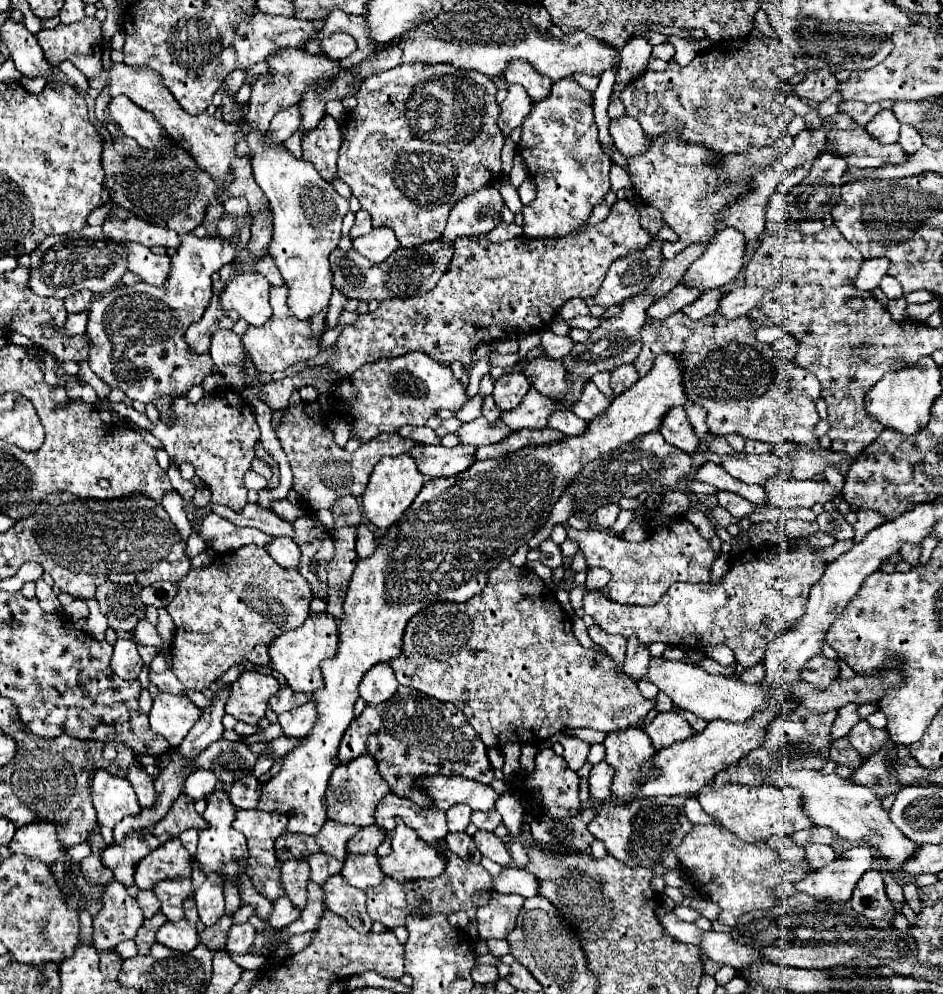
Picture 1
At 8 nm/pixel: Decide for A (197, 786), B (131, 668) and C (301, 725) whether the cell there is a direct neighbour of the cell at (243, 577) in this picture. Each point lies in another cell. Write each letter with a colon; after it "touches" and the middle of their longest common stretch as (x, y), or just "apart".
A: apart
B: apart
C: apart

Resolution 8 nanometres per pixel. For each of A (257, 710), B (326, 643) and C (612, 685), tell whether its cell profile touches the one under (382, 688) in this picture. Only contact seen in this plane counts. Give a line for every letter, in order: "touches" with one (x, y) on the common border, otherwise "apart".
A: apart
B: apart
C: touches (393, 673)

